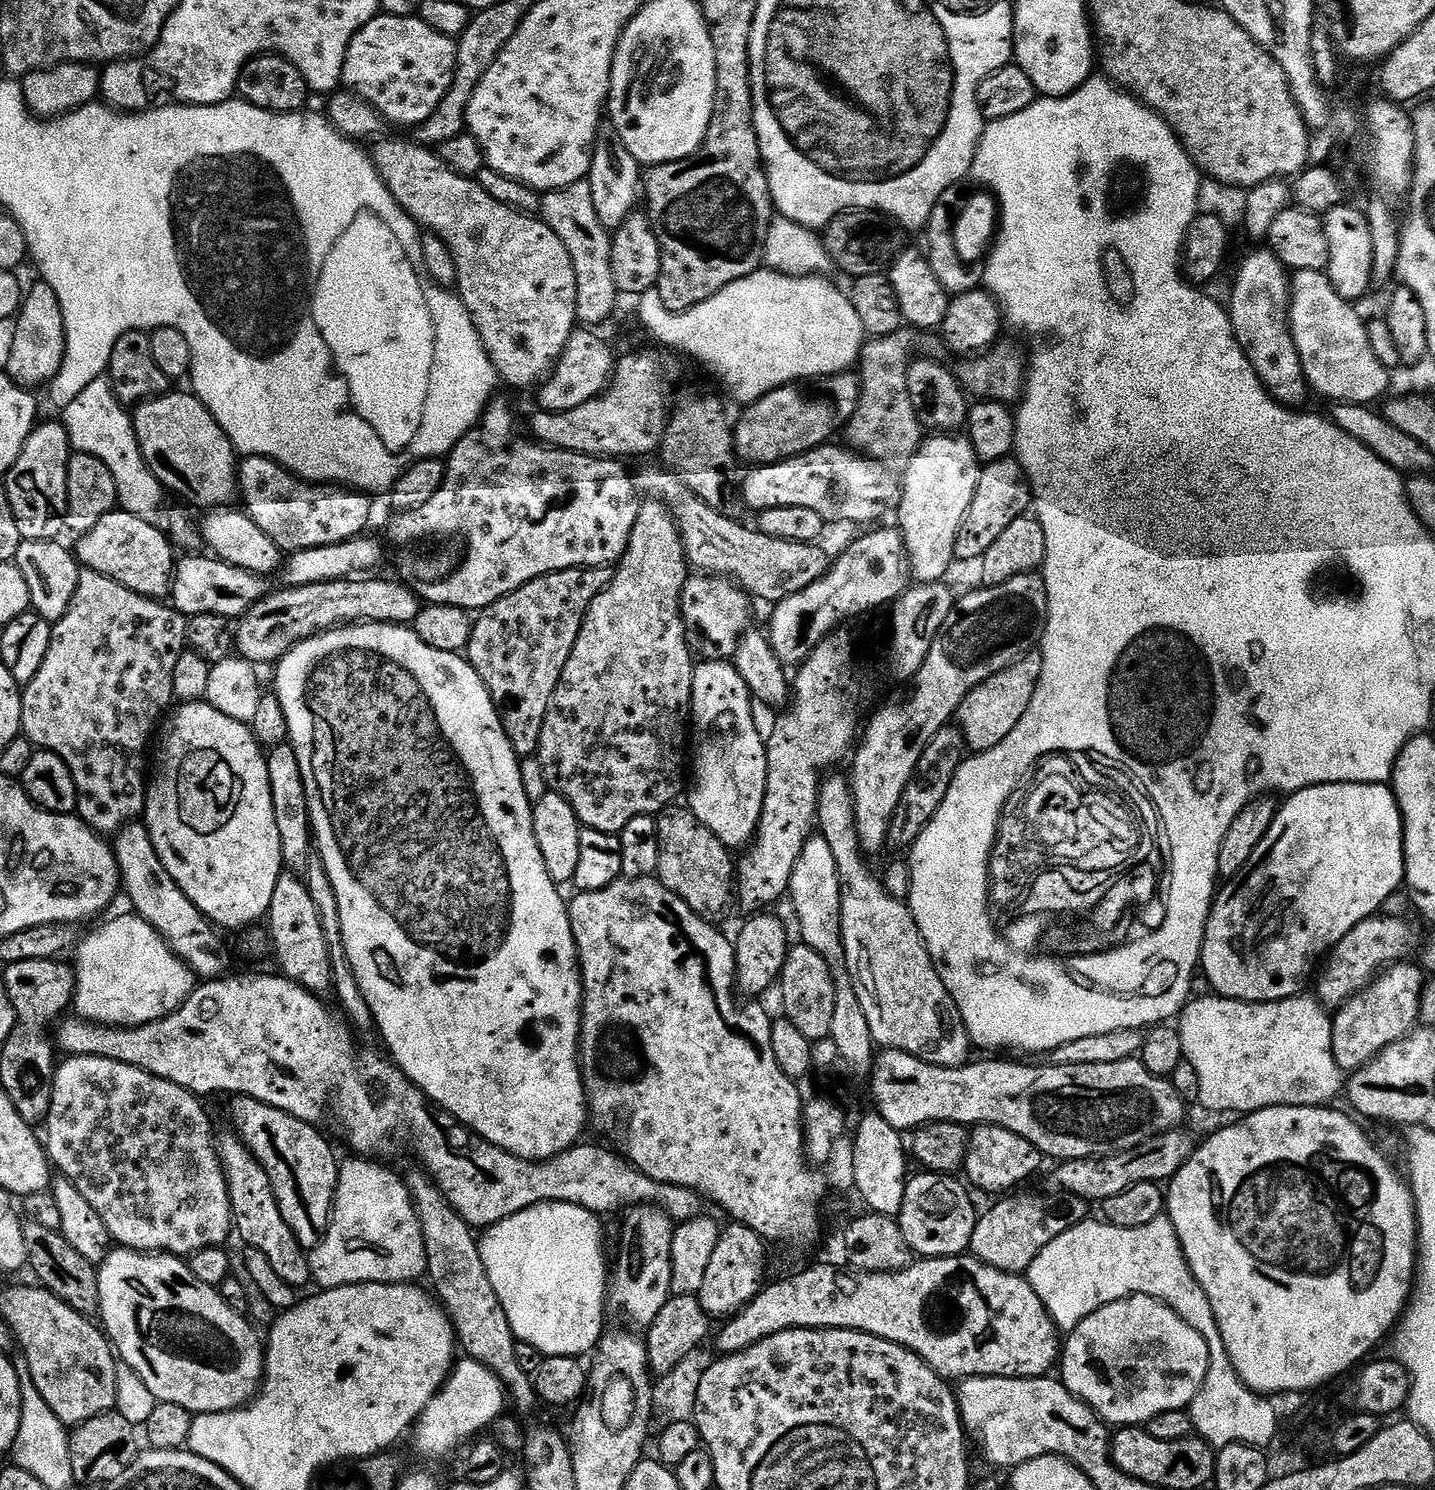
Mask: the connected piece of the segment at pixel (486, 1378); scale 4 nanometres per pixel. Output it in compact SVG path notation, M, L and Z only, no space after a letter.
M460 1358L448 1373L448 1379L436 1397L424 1408L414 1425L416 1452L424 1460L444 1460L460 1448L463 1440L479 1437L480 1431L491 1429L505 1415L506 1391L504 1384L490 1369L478 1360Z

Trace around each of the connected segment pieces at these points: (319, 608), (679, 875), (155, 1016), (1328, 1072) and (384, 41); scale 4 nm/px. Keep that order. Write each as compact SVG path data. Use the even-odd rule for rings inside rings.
M349 578L347 580L331 580L330 582L314 582L310 586L298 586L297 588L284 586L281 587L282 590L265 593L264 599L259 600L250 610L244 612L235 623L232 637L239 657L250 661L254 666L261 666L260 664L268 662L274 664L301 640L317 635L321 630L343 626L349 622L411 625L422 607L420 597L399 579L372 579L376 578Z
M669 807L655 817L656 871L661 884L688 903L697 916L716 918L734 900L734 856L687 807Z
M116 916L96 928L88 937L81 939L74 949L74 971L76 973L76 994L74 1012L79 1019L89 1024L110 1024L113 1026L135 1026L152 1024L177 1012L181 1004L192 994L194 973L183 960L179 960L174 950L141 916Z
M1219 994L1211 995L1197 995L1189 999L1178 1017L1183 1059L1196 1075L1200 1104L1206 1111L1247 1114L1278 1106L1318 1108L1331 1105L1339 1092L1341 1095L1346 1076L1338 1062L1334 1062L1332 1016L1315 995L1301 994L1261 1004L1229 1000L1227 996Z
M377 14L374 19L371 20L364 27L359 28L354 34L354 38L350 42L350 46L346 50L346 58L344 59L344 79L342 81L343 87L347 89L349 93L355 94L360 99L365 100L367 104L373 104L380 113L381 117L385 121L388 120L392 124L401 124L404 128L412 128L415 124L424 126L431 115L434 114L436 107L442 102L447 96L447 92L451 89L452 81L455 78L456 68L456 48L457 41L453 37L449 36L444 32L438 31L436 28L432 28L427 24L424 19L421 19L416 14Z

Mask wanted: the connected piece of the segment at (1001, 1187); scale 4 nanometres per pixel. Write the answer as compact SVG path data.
M978 1124L968 1133L962 1176L973 1189L976 1187L984 1192L1008 1194L1019 1189L1016 1188L1019 1184L1026 1183L1045 1160L1043 1152L1026 1142L1026 1138L1018 1138L1014 1130L1006 1130L997 1124Z

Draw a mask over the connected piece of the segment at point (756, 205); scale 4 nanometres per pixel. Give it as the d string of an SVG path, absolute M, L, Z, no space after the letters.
M691 158L687 160L675 160L669 164L658 164L647 169L642 180L642 196L648 199L646 215L654 234L660 243L660 279L658 281L658 293L663 307L669 312L684 312L687 308L693 308L698 302L713 296L718 290L722 290L730 282L738 278L748 276L757 271L762 264L762 249L764 239L767 238L768 228L774 215L772 192L768 189L768 173L761 164L706 164L695 163Z

